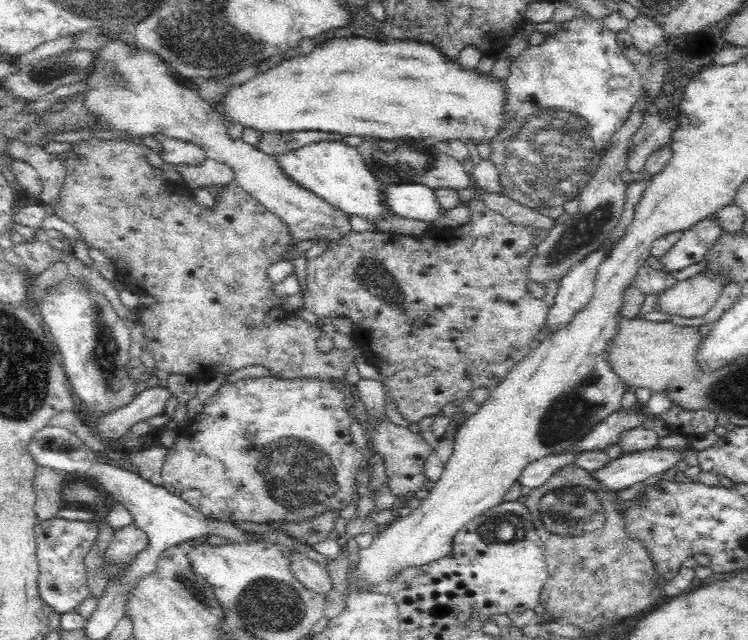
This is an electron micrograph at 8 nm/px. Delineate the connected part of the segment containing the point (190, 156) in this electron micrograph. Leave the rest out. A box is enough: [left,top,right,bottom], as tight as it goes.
[154,134,207,166]

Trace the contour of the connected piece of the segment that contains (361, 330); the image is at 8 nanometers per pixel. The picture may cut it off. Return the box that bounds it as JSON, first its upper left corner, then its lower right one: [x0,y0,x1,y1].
[303,202,559,423]

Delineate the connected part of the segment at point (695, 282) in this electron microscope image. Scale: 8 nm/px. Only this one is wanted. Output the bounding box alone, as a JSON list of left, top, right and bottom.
[658,273,725,318]

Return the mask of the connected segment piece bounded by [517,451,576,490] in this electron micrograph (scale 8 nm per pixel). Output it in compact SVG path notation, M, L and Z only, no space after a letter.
M568 451L567 453L552 454L541 458L541 460L536 460L526 466L526 469L518 477L517 482L522 484L525 490L536 488L536 486L544 484L557 469L573 464L575 462L574 456L576 456L575 452L570 453Z

